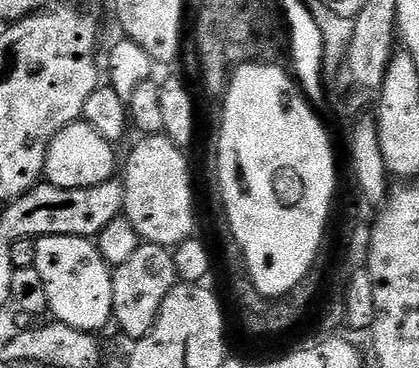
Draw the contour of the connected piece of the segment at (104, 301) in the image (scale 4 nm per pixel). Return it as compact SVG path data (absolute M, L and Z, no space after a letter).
M42 235L35 240L37 259L35 268L46 287L46 301L51 318L58 323L70 325L70 329L78 329L89 333L100 333L107 323L113 322L112 306L114 305L114 285L112 284L113 268L102 257L95 242L82 237L69 235Z

